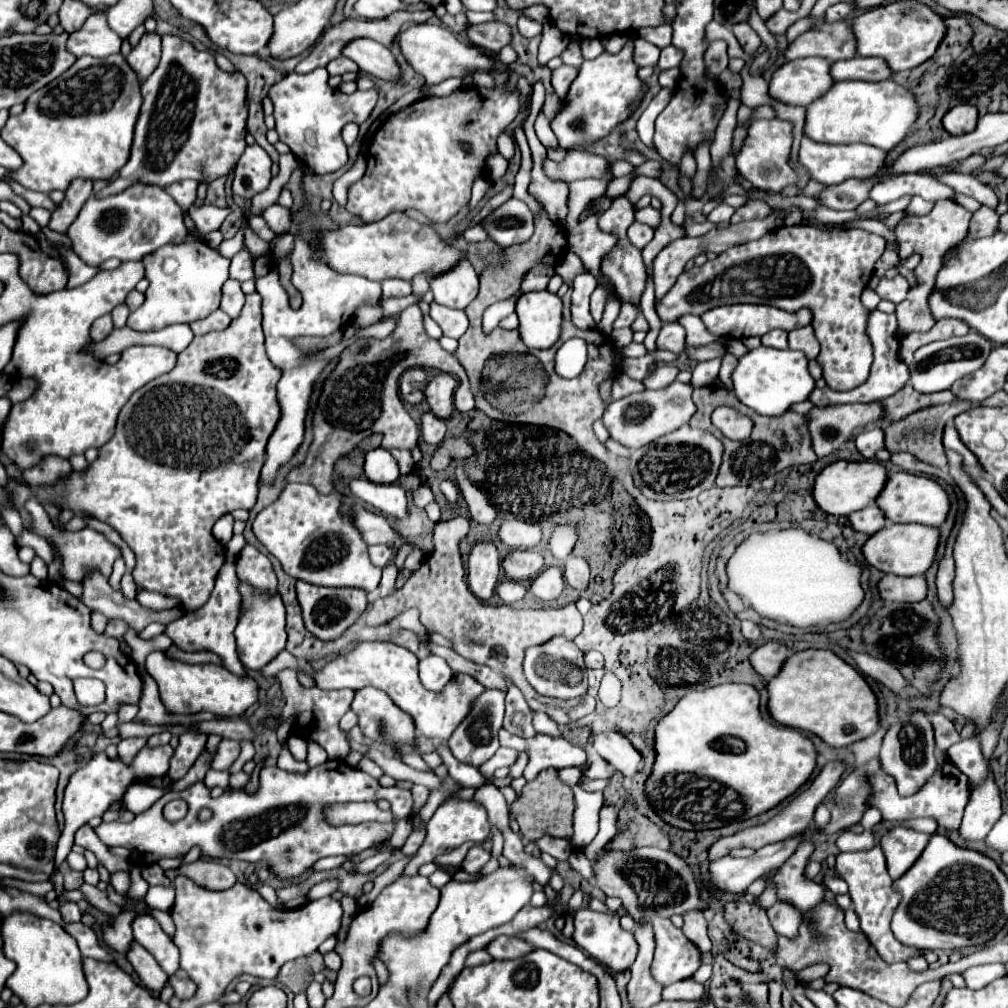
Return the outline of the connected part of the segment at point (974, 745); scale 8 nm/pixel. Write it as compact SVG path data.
M965 723L961 741L949 749L949 757L959 767L959 771L967 775L969 791L979 787L987 779L989 765L981 753L981 745L979 739L975 739L975 727L971 727L971 723Z

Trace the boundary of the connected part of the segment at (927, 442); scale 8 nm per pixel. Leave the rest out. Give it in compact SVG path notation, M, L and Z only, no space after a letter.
M955 401L955 403L945 403L945 405L931 405L927 409L919 409L899 421L893 421L889 425L885 425L885 447L889 451L907 451L911 455L915 455L919 461L925 461L929 465L935 467L945 467L947 465L947 457L945 457L945 447L941 443L943 437L943 427L945 423L951 419L951 409L961 409L967 411L975 405L971 405L971 401Z

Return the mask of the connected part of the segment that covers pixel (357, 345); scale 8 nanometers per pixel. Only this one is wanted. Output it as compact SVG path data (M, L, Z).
M411 305L401 313L397 329L387 339L357 339L349 345L323 385L323 393L313 417L313 445L305 463L293 469L287 481L311 483L319 493L333 491L333 467L337 459L349 455L371 433L393 433L393 447L411 449L419 441L419 427L405 411L399 397L399 377L411 367L431 367L459 379L455 391L457 411L471 411L475 397L469 387L467 373L453 353L447 353L439 341L431 339L423 327L423 313L419 305Z

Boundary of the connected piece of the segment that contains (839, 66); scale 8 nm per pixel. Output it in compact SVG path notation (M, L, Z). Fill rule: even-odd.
M853 57L847 61L835 61L831 75L835 81L859 79L859 81L885 81L891 77L889 65L881 57Z

